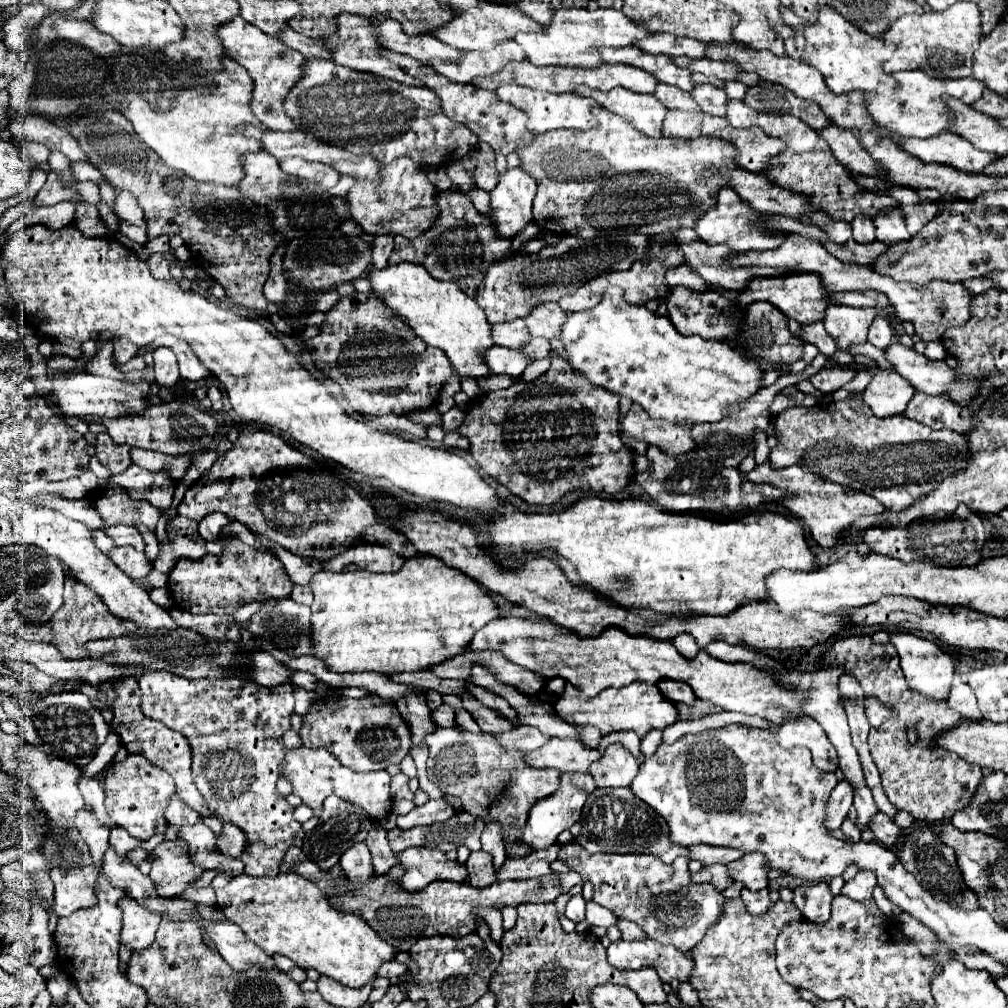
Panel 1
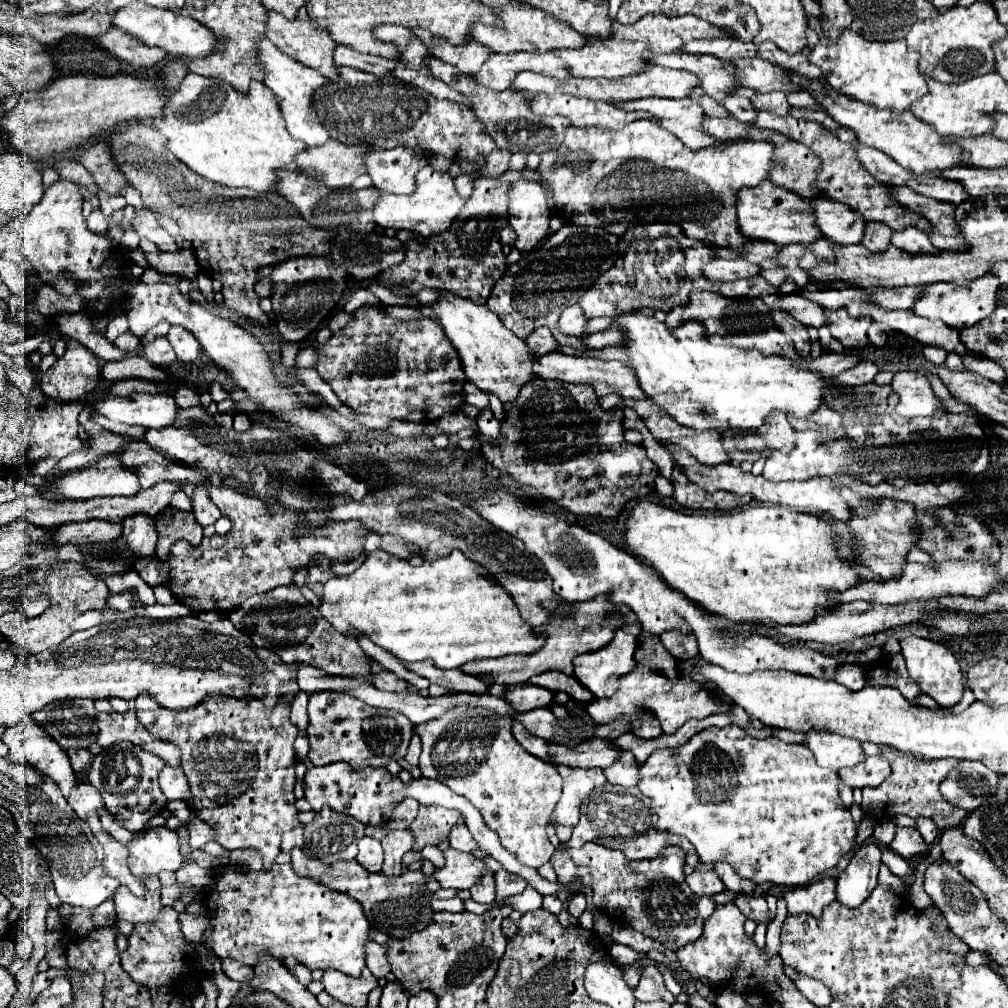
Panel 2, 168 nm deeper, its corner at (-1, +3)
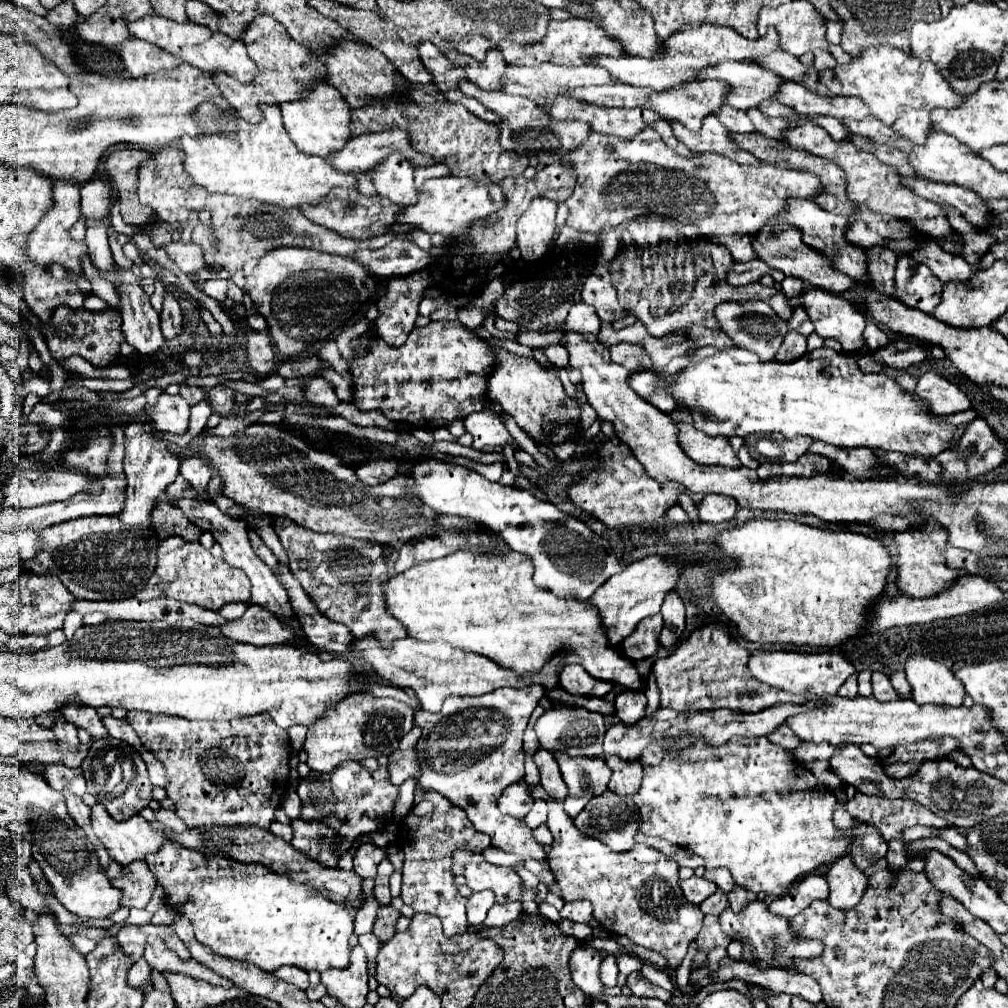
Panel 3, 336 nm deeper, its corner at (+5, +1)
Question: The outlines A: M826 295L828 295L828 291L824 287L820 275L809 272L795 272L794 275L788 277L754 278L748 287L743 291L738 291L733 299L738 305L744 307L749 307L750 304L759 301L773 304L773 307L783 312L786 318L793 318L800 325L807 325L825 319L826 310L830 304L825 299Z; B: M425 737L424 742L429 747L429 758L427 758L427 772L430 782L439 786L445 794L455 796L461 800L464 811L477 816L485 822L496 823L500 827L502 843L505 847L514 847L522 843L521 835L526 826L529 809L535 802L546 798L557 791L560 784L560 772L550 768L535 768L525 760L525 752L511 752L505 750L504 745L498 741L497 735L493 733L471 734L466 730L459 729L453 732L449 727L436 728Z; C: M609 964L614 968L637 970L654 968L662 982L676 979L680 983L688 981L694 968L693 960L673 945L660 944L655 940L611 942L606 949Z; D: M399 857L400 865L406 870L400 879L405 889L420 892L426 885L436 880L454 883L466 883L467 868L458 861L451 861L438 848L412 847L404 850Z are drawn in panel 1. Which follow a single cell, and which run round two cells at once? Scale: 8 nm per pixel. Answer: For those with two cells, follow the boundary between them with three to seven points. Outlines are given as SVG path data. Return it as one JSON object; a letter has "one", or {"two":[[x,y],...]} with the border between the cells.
{"A":"one","B":"one","C":"one","D":"one"}

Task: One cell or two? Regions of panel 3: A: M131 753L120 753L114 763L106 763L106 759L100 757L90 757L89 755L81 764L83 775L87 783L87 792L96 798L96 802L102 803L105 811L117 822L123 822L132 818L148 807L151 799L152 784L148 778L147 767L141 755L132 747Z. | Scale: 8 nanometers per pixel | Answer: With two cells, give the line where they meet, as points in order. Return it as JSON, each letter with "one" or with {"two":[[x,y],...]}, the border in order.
{"A":"one"}

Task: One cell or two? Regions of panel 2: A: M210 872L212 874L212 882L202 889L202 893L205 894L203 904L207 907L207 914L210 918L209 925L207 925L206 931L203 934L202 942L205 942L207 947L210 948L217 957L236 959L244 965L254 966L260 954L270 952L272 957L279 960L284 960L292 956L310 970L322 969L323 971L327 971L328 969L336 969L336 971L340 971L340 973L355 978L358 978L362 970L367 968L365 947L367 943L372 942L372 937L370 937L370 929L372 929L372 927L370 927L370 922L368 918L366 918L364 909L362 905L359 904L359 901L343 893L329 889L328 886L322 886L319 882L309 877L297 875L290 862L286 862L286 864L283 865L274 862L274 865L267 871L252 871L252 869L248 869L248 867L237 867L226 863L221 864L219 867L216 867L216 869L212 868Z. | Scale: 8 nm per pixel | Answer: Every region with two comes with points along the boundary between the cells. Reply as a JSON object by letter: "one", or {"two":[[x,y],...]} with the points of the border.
{"A":"one"}

